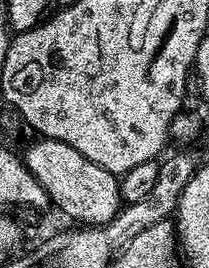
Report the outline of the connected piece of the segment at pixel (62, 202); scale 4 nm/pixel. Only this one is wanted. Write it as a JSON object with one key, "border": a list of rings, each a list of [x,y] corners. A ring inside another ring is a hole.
{"border":[[[35,139],[33,145],[23,152],[23,159],[27,170],[39,178],[39,186],[47,190],[50,205],[58,208],[65,216],[77,220],[81,226],[104,226],[116,218],[116,214],[123,207],[121,186],[114,173],[103,170],[103,166],[95,166],[91,158],[83,158],[79,150],[67,146],[67,142]]]}

